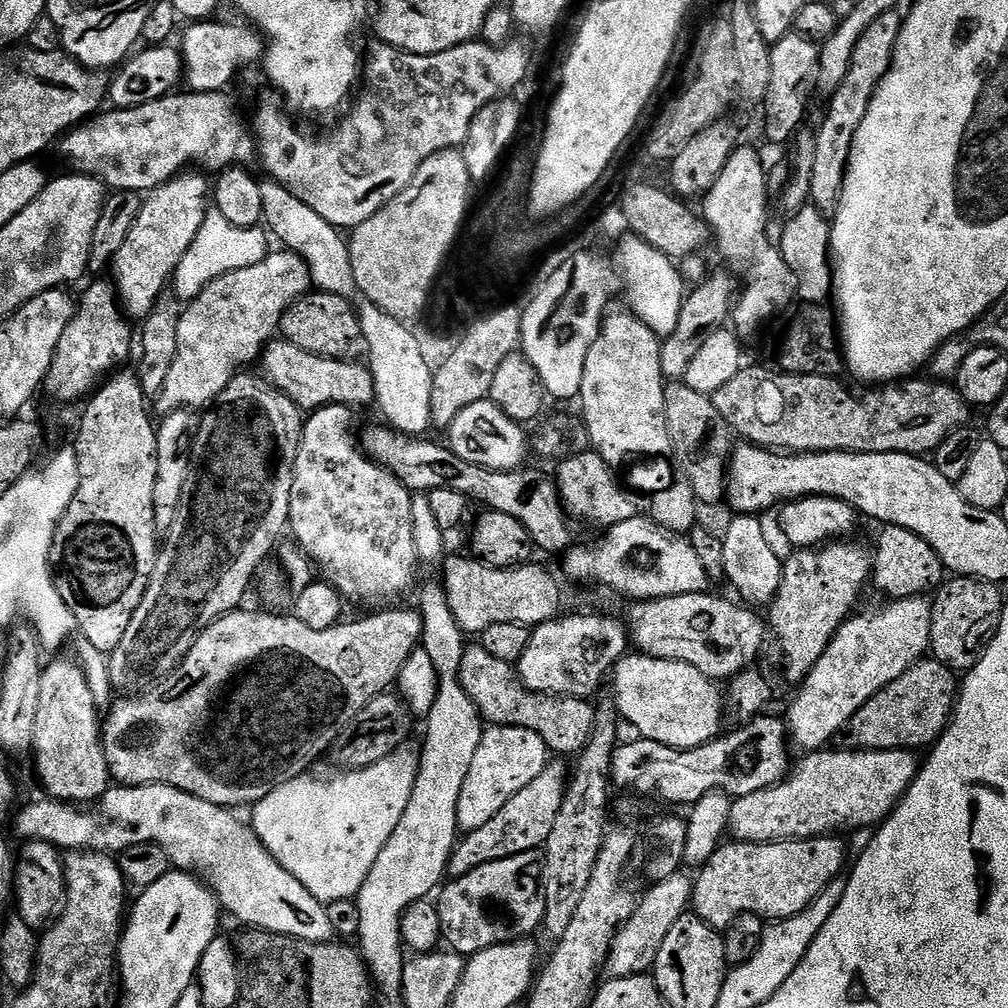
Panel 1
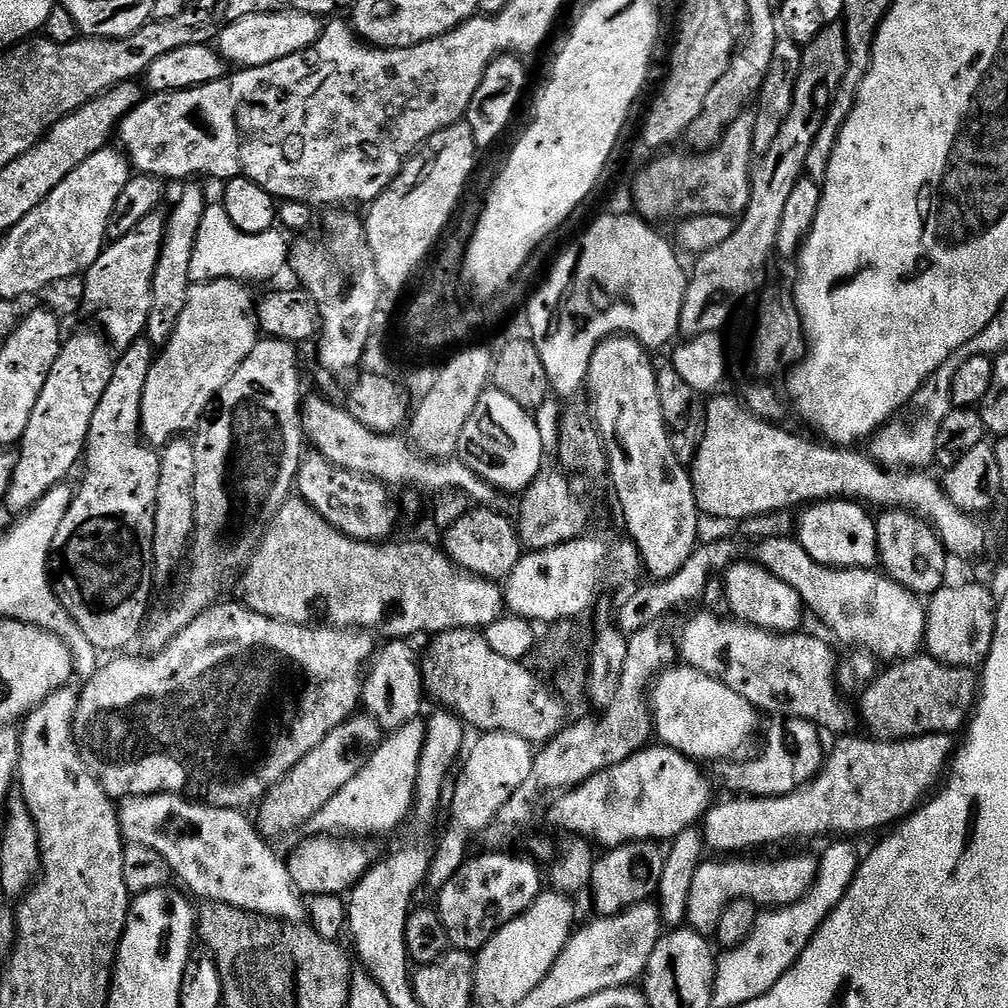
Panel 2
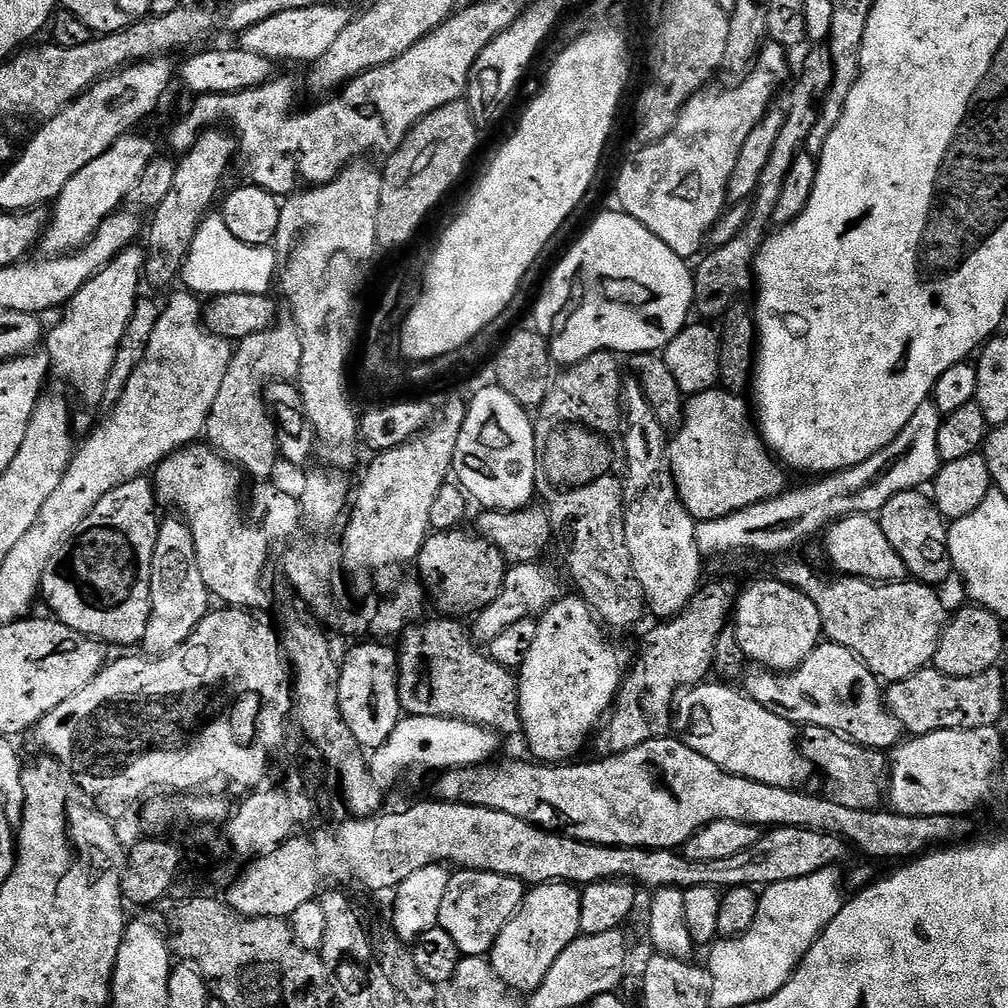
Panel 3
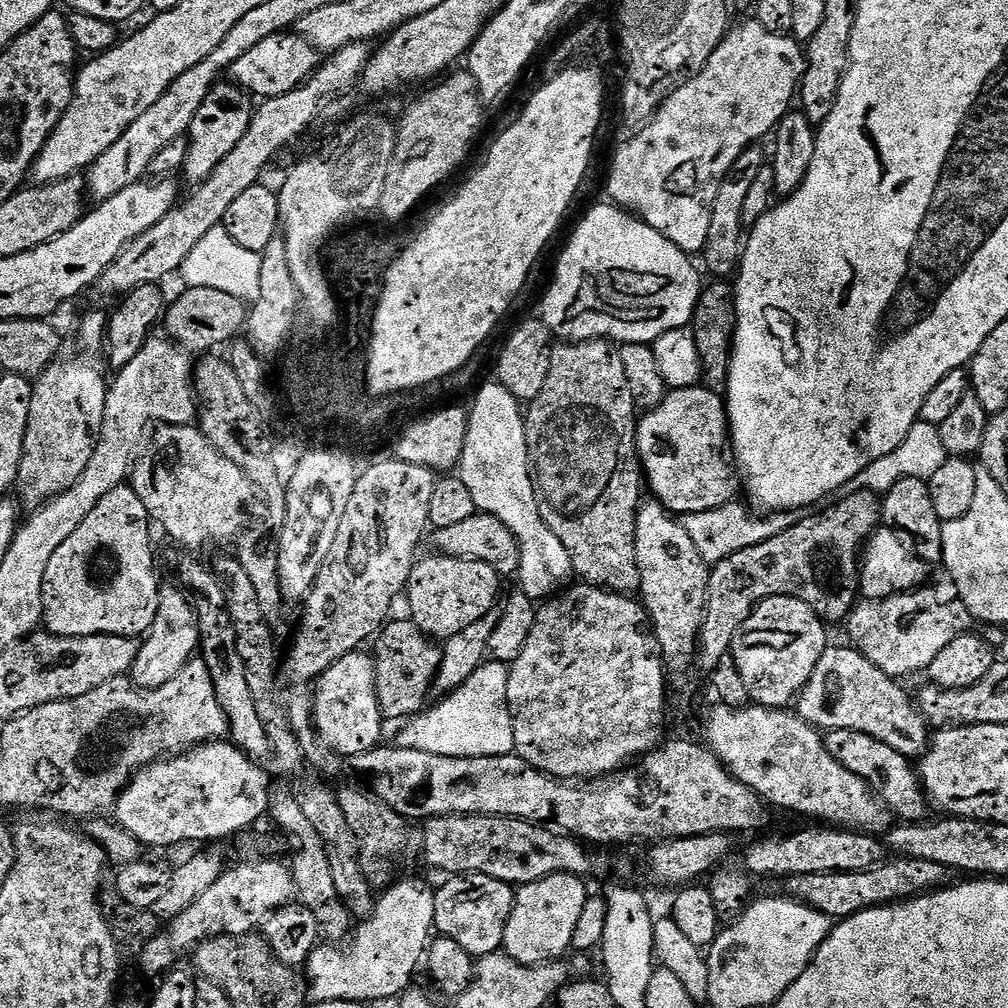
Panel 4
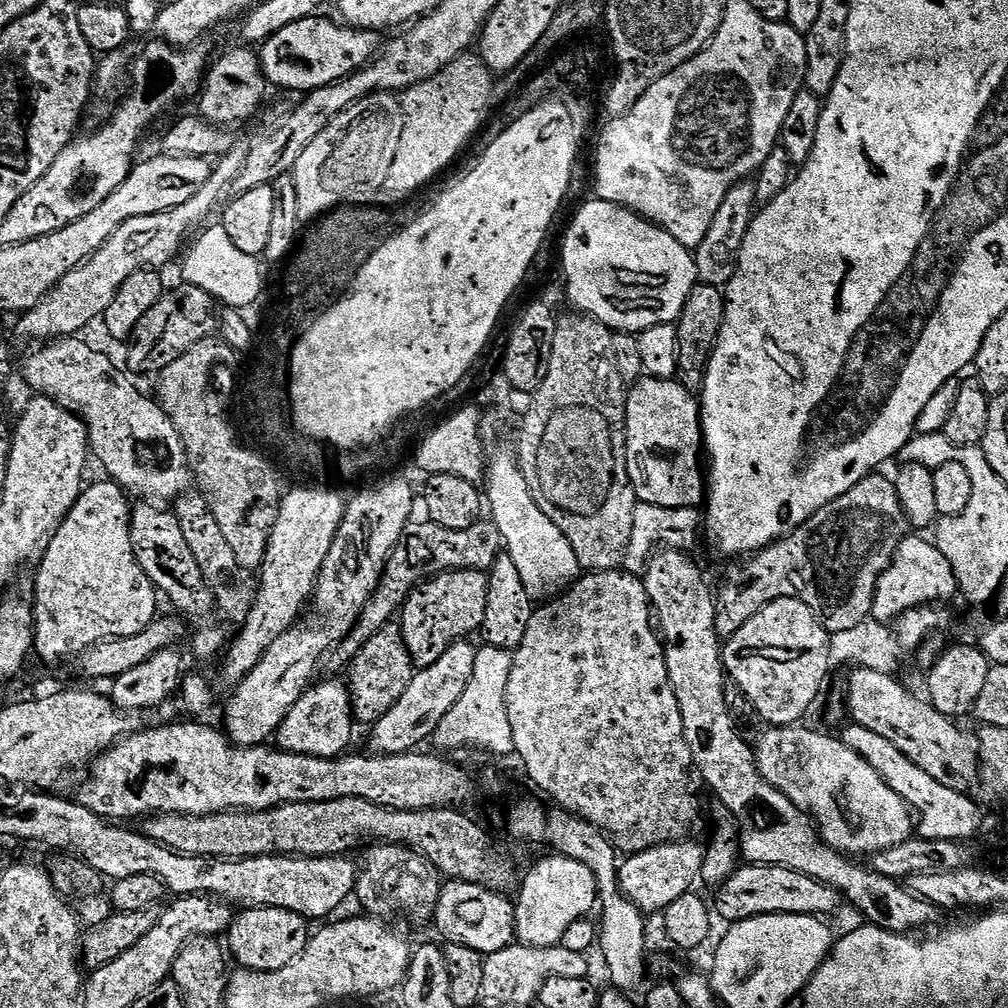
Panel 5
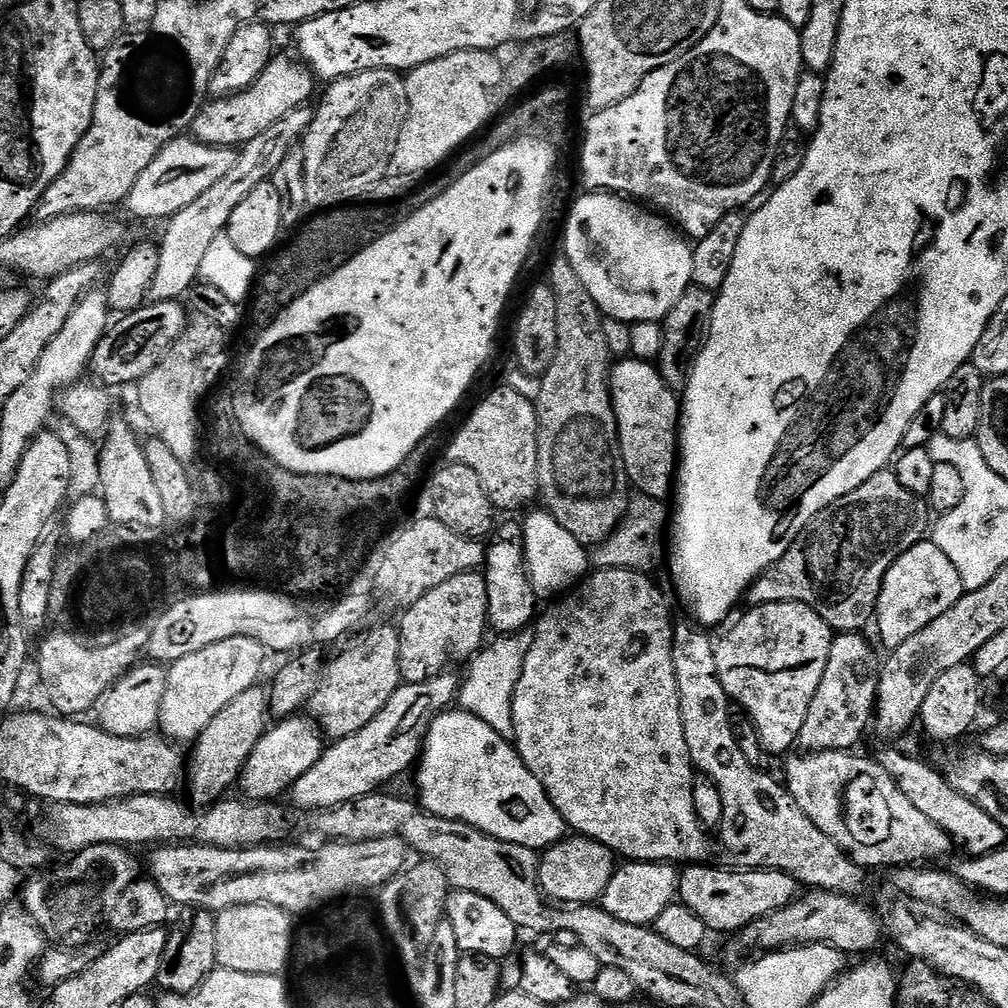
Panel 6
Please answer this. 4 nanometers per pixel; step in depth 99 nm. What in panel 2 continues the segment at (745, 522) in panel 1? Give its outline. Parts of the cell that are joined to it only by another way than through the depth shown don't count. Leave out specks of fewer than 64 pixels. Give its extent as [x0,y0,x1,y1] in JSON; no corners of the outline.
[723,562,806,634]

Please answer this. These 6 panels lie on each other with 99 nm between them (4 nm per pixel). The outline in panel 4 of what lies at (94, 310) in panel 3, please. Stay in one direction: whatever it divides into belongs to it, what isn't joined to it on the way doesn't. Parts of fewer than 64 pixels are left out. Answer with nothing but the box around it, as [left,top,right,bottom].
[14,312,109,510]

